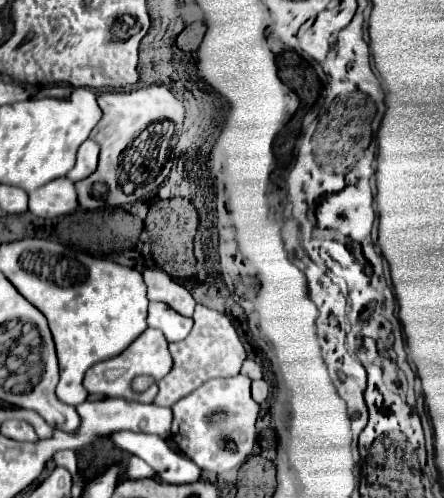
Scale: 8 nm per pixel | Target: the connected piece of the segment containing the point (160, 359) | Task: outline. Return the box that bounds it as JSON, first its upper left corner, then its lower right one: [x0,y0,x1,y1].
[84,329,172,403]

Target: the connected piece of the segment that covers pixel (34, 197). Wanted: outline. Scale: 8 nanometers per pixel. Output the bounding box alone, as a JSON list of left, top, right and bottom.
[30,177,78,219]

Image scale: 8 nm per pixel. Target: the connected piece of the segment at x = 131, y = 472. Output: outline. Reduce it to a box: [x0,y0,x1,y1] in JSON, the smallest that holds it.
[122,457,154,481]

